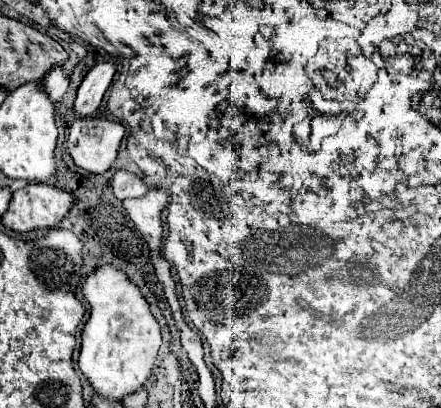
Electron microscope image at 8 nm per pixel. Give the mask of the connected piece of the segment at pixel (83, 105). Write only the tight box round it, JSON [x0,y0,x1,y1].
[74,63,114,117]

